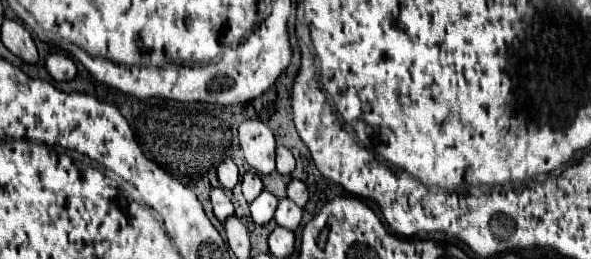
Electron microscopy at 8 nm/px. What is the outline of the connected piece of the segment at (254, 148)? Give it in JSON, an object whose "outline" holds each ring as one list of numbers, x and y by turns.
{"outline":[[245,120,239,126,239,144,249,166,259,174,275,172,275,136,261,120]]}

